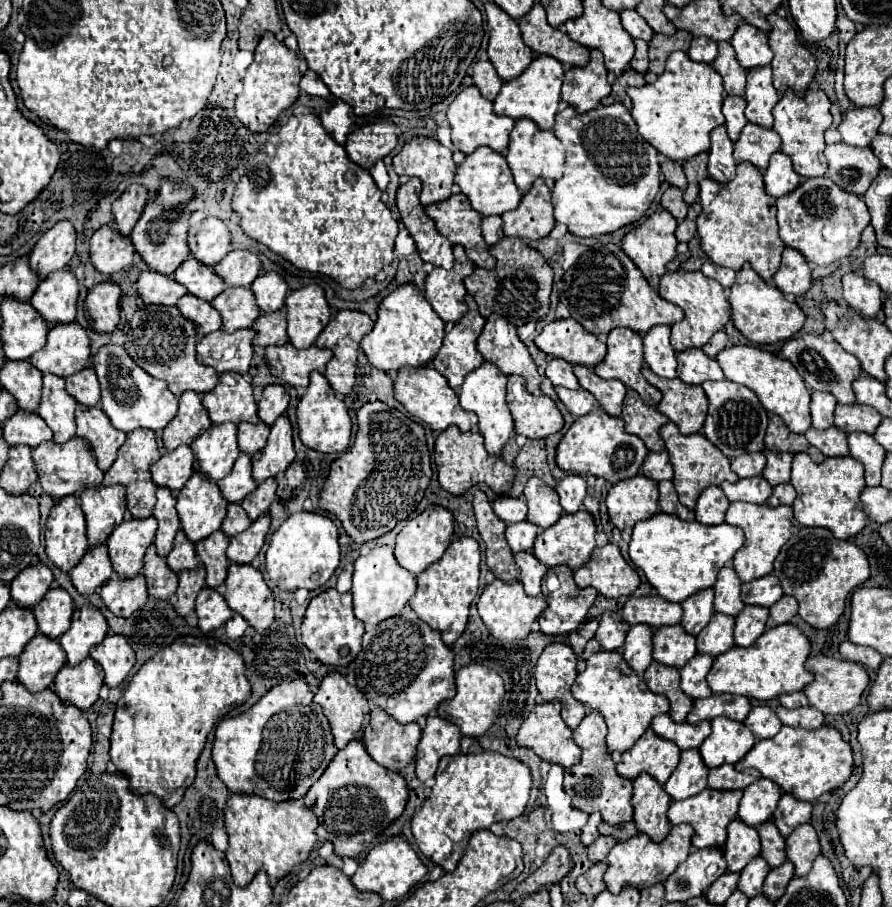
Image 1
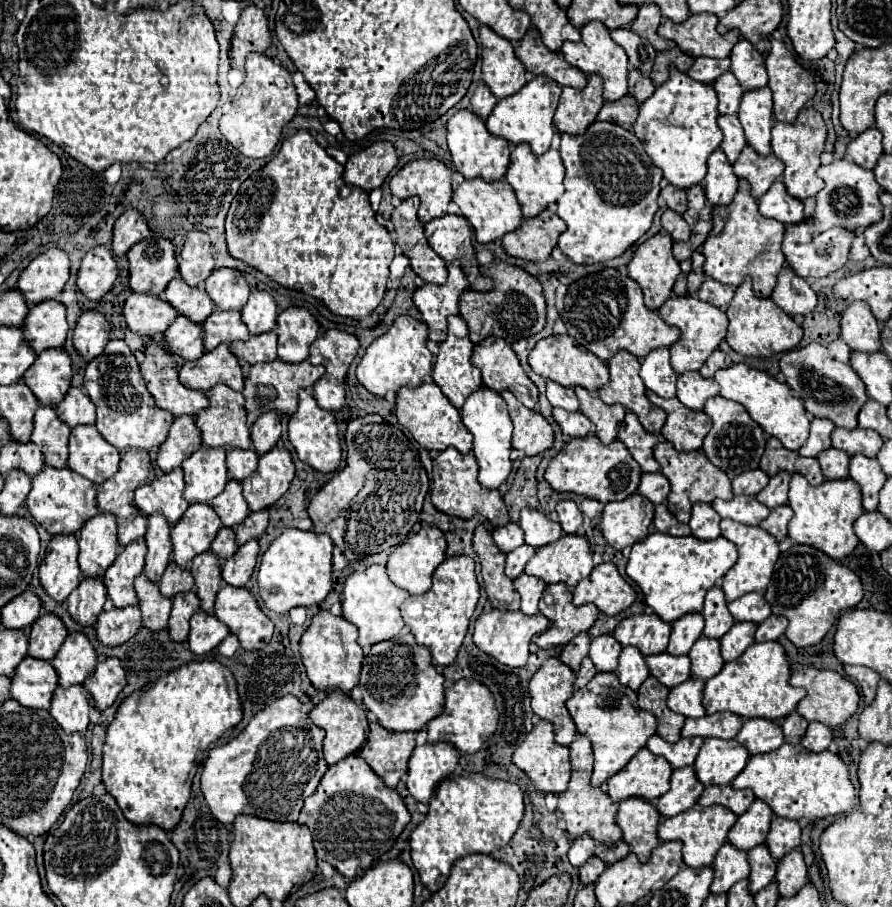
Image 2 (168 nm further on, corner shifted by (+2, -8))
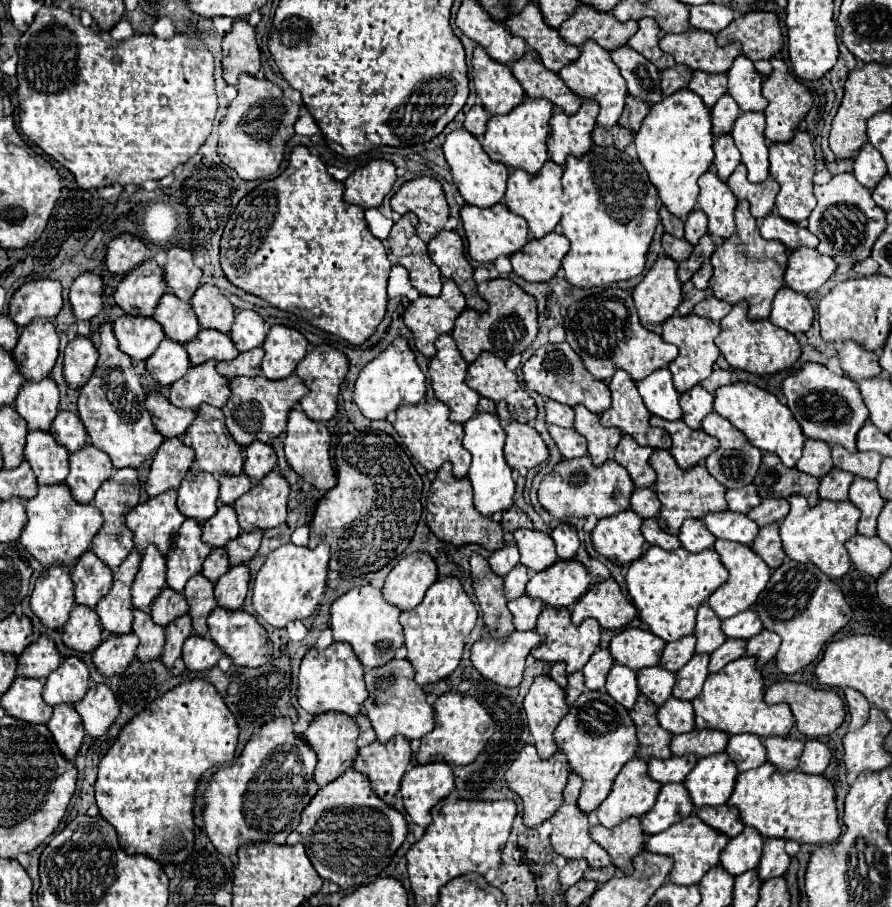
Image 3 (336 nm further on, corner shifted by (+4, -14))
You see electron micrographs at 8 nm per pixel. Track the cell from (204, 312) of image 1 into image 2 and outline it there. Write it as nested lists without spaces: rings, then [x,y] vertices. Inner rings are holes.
[[[178,316],[174,324],[164,332],[166,350],[186,362],[192,362],[202,356],[202,328],[200,324],[190,322],[184,316]]]

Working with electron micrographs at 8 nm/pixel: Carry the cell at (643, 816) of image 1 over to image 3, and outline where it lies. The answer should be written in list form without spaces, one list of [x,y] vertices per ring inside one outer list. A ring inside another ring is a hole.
[[[632,816],[628,820],[622,820],[622,824],[614,828],[606,828],[602,824],[596,824],[592,828],[592,838],[608,850],[612,856],[612,864],[620,868],[626,876],[632,874],[632,858],[644,850],[644,830],[642,820]]]

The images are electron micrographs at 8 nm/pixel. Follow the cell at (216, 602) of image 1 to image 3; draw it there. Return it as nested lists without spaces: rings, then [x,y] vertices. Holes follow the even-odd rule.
[[[192,632],[188,636],[188,640],[184,642],[182,658],[184,658],[188,670],[206,672],[212,666],[216,666],[220,656],[222,656],[222,650],[206,636],[198,636],[198,634]]]

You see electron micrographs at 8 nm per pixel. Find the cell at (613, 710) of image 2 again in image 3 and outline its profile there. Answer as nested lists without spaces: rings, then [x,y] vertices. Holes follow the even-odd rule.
[[[586,690],[580,694],[580,698],[570,706],[570,712],[558,724],[554,736],[560,752],[568,756],[572,772],[580,774],[584,780],[578,798],[582,812],[592,812],[604,802],[614,784],[614,778],[622,766],[636,756],[640,746],[630,712],[616,704],[616,700],[612,700],[612,696],[604,690]]]

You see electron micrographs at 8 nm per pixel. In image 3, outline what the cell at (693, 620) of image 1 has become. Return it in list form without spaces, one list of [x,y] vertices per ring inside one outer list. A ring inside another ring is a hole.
[[[694,634],[682,636],[680,640],[674,640],[674,642],[668,642],[662,652],[660,666],[668,668],[670,672],[678,672],[694,656],[694,646],[696,646]]]

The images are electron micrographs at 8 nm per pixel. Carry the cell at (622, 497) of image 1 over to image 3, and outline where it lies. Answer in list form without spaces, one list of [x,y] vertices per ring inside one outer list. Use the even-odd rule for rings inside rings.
[[[634,510],[600,518],[592,530],[596,552],[614,564],[630,564],[644,552],[644,536],[640,534],[642,518]]]

